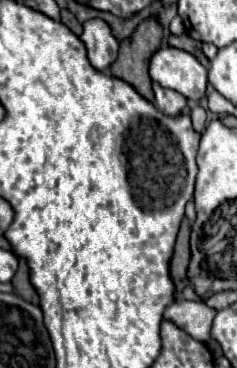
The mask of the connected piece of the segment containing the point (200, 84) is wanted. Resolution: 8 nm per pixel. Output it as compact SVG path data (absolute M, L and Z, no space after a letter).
M161 47L149 65L151 79L165 89L175 89L187 99L199 101L207 91L207 69L187 51Z

